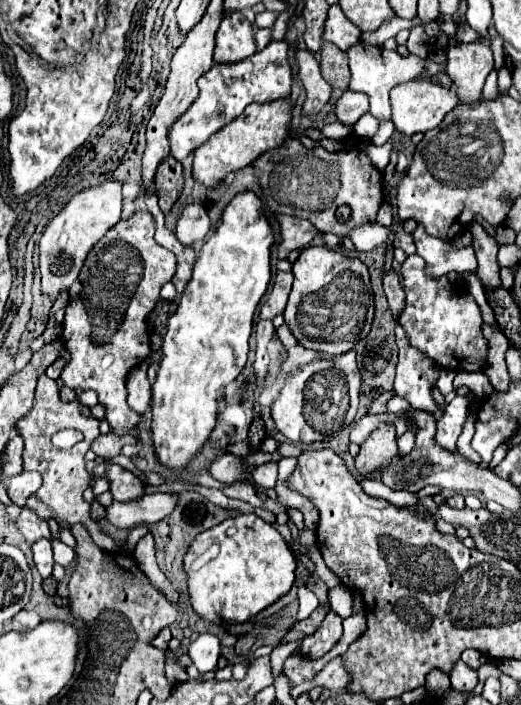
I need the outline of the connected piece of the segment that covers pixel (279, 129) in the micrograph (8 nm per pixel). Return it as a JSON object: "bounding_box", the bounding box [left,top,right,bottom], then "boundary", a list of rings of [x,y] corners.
{"bounding_box":[193,98,293,188],"boundary":[[[289,98],[273,100],[267,104],[249,104],[245,108],[245,114],[241,118],[229,122],[225,130],[219,130],[205,142],[205,146],[199,146],[195,150],[195,162],[193,162],[193,178],[207,188],[221,184],[221,180],[227,176],[227,172],[237,172],[241,168],[251,166],[265,150],[273,150],[285,142],[291,134],[291,110],[293,104]]]}

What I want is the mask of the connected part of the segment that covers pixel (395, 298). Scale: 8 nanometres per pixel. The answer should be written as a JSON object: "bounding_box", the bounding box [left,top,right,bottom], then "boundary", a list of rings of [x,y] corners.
{"bounding_box":[383,268,405,318],"boundary":[[[393,268],[389,272],[383,272],[383,290],[385,290],[385,296],[387,296],[389,308],[391,308],[393,316],[397,318],[401,314],[403,306],[405,306],[405,292],[403,292],[399,276]]]}

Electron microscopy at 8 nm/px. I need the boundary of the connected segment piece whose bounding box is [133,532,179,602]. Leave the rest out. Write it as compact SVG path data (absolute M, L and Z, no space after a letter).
M147 532L147 534L137 542L133 556L135 556L135 560L139 562L139 568L145 570L145 574L153 580L153 584L155 584L157 588L161 588L161 592L165 592L167 598L171 598L171 600L177 602L177 598L179 598L177 590L171 586L171 582L165 578L165 574L159 570L159 566L157 566L157 562L155 562L155 544L153 544L153 534L151 534L151 532Z

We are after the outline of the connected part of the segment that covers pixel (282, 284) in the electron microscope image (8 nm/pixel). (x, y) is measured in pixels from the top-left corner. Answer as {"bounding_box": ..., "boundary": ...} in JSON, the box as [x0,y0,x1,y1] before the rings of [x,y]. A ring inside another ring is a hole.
{"bounding_box":[259,272,293,320],"boundary":[[[279,272],[275,276],[273,290],[271,290],[269,298],[265,300],[265,304],[261,306],[259,316],[263,320],[271,320],[271,318],[275,318],[277,314],[281,314],[285,310],[285,304],[287,304],[289,292],[291,292],[291,284],[293,284],[293,274],[291,272]]]}

